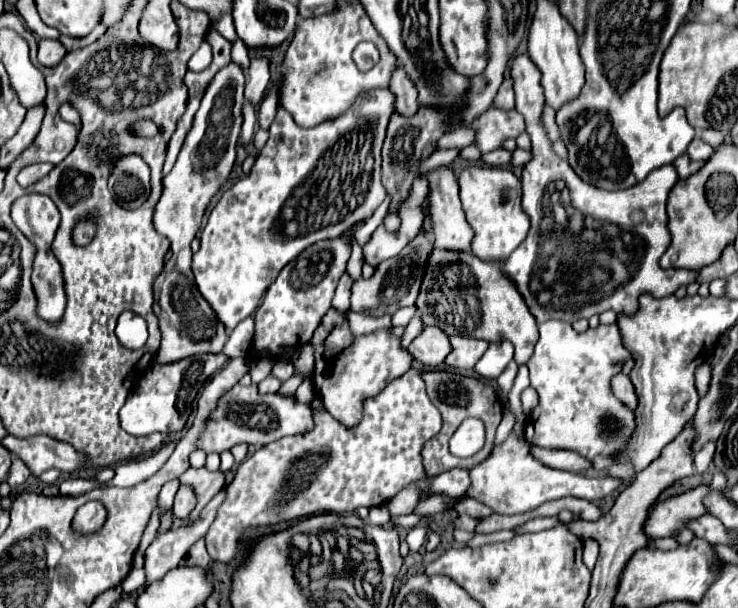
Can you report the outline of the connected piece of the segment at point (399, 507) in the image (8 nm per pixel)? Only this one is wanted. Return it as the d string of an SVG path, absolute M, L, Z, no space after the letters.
M410 484L387 502L387 510L389 510L391 518L405 516L405 514L409 514L409 510L414 510L420 498L419 493L416 484Z

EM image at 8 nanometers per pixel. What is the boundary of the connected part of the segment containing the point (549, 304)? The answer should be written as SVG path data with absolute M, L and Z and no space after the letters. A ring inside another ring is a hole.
M527 54L511 60L511 78L515 108L525 116L527 134L533 144L533 160L525 164L521 174L523 212L529 216L531 228L521 246L505 260L505 272L523 294L535 320L539 324L547 320L573 324L605 310L631 316L639 310L637 300L641 294L667 298L677 288L691 284L697 272L681 268L663 270L659 266L659 258L669 246L665 202L677 182L675 168L671 164L657 168L641 184L615 192L585 184L565 160L553 154L551 142L539 124L545 102L541 72ZM627 234L633 234L633 246L623 242Z

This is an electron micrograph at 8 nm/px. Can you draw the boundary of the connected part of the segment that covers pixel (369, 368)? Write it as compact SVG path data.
M333 308L323 316L311 344L315 348L315 392L321 394L327 412L349 430L359 424L365 400L377 396L377 392L381 392L391 380L409 370L413 360L407 350L401 350L399 338L391 336L389 330L353 338L347 328L347 316L335 312Z

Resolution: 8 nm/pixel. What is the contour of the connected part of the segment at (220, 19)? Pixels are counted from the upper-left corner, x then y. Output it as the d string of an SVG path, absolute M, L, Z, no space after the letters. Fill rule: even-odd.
M223 12L221 16L217 16L213 22L211 22L213 30L217 30L223 38L227 40L235 40L237 34L235 34L235 28L233 28L233 18L229 12Z

